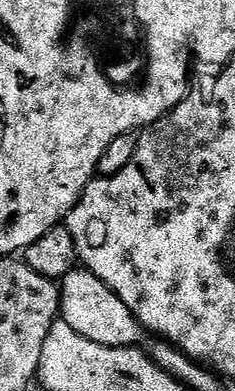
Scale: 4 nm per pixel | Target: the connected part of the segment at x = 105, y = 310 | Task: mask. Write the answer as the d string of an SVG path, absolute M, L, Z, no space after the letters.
M78 268L65 275L60 288L63 320L75 328L75 332L104 346L137 346L140 343L141 334L143 335L141 323L131 308L123 304L121 297L107 284L103 284L103 280L99 280L99 276L90 270Z

